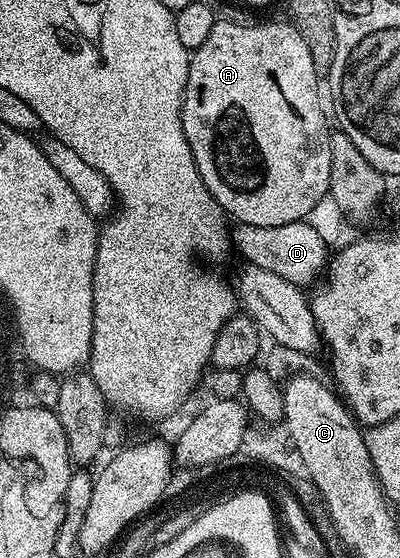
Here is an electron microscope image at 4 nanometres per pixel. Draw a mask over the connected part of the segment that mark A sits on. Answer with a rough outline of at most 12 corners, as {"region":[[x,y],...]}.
{"region":[[218,20],[183,132],[230,219],[300,222],[328,195],[307,40]]}

